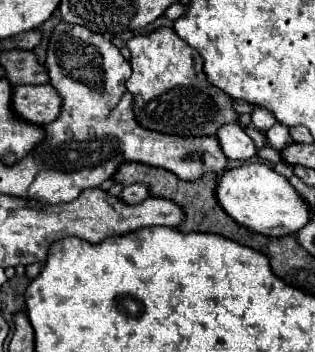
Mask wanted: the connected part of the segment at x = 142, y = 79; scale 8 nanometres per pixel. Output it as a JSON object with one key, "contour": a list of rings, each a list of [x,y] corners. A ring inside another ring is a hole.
{"contour":[[[158,27],[146,35],[134,35],[124,47],[130,49],[132,65],[126,89],[134,97],[134,117],[142,127],[166,135],[202,137],[214,135],[216,129],[226,123],[238,123],[232,99],[206,81],[198,51],[182,41],[170,27]]]}

